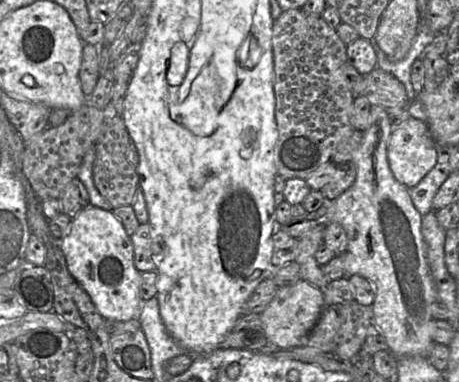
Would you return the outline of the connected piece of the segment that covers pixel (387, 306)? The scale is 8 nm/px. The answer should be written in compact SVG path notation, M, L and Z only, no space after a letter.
M371 105L370 125L363 132L363 140L355 152L352 162L357 169L354 183L349 189L332 201L328 201L328 222L339 223L347 235L345 256L345 277L360 275L374 286L374 324L383 333L388 350L400 358L410 355L427 355L433 343L430 324L433 320L432 305L438 300L431 275L426 243L421 233L422 215L412 203L410 189L398 182L388 163L388 143L392 128L387 112L379 105Z

